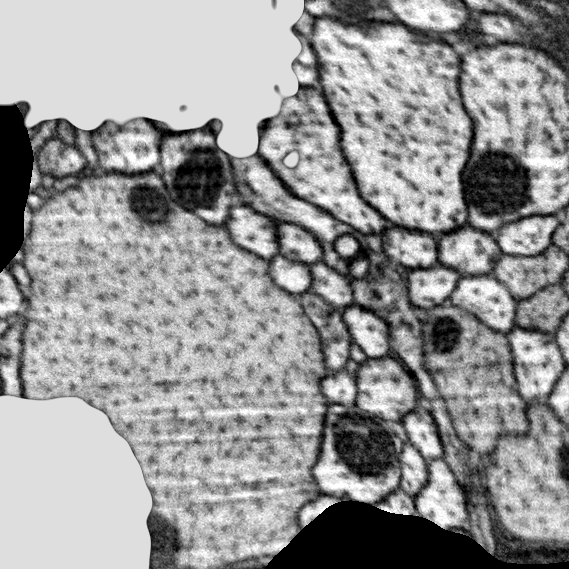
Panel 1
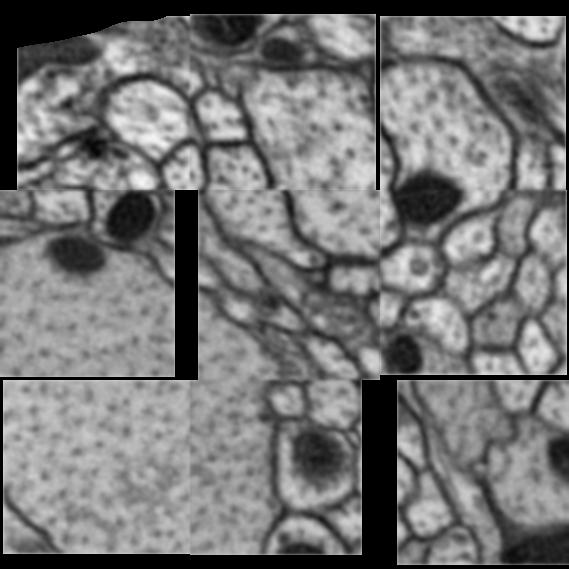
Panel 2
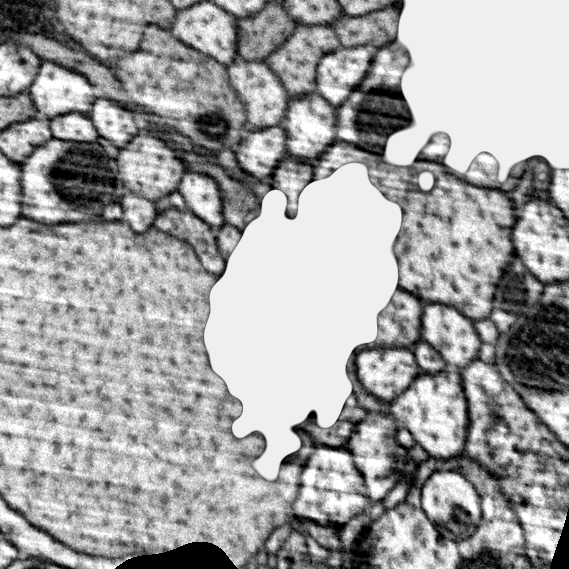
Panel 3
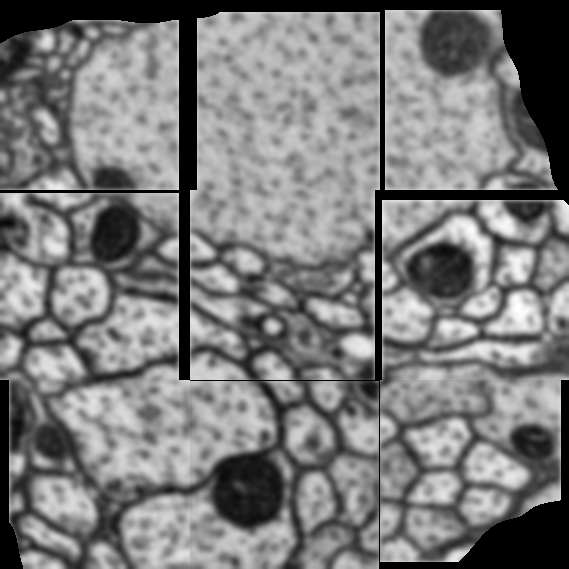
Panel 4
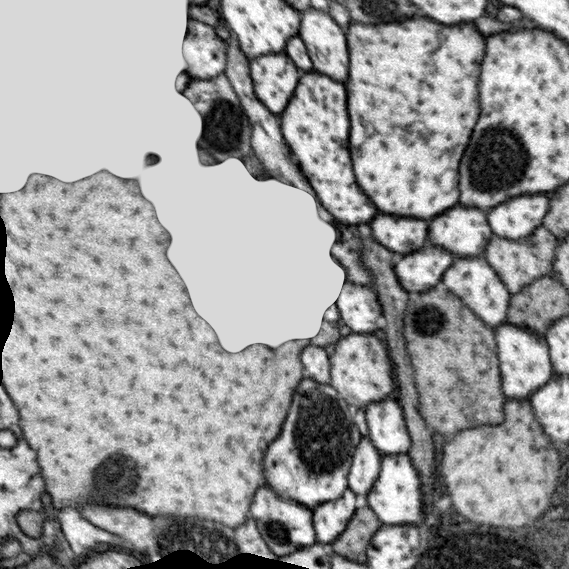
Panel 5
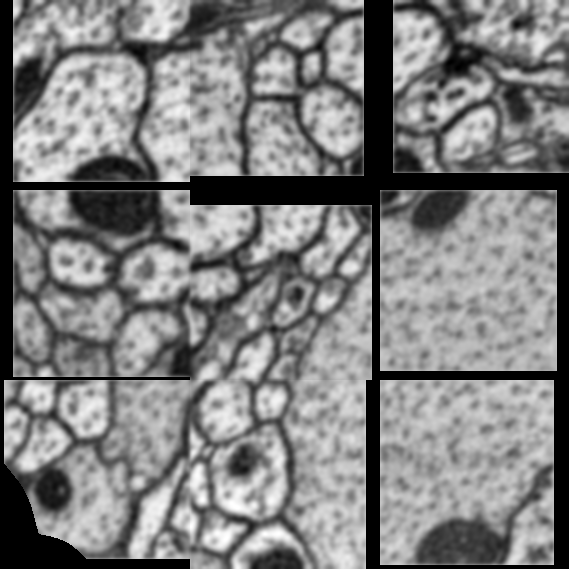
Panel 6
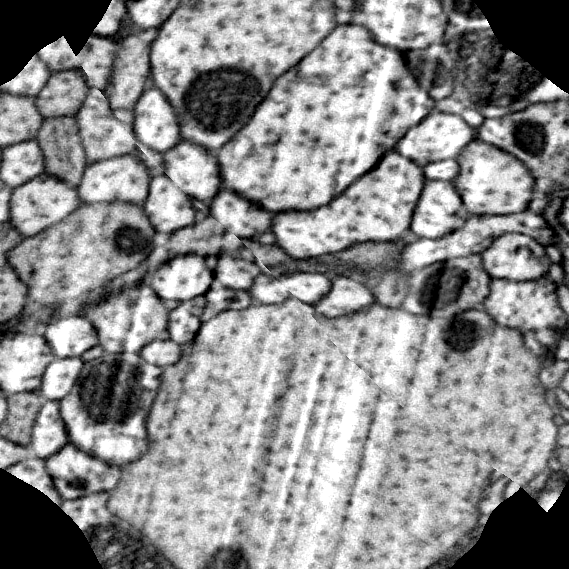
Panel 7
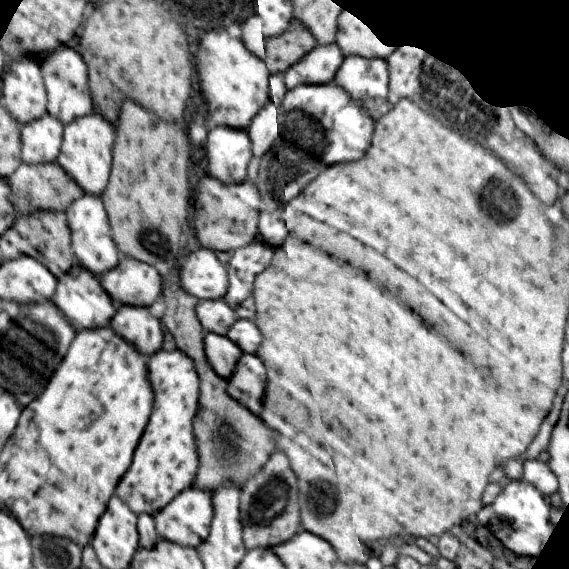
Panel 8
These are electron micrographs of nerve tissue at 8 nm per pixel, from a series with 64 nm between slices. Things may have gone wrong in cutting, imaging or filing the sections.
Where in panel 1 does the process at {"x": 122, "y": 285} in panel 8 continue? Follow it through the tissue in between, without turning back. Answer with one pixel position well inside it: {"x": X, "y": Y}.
{"x": 429, "y": 286}

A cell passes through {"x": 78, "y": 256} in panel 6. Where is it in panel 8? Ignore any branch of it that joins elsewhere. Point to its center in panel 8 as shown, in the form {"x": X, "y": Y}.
{"x": 29, "y": 279}

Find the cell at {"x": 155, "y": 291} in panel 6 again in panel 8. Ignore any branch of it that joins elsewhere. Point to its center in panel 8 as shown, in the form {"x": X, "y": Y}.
{"x": 81, "y": 297}

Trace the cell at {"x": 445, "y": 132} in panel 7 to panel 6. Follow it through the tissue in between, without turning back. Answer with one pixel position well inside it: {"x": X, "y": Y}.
{"x": 274, "y": 76}

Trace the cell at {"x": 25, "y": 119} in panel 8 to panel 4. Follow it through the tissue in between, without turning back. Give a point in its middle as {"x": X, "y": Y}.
{"x": 479, "y": 506}

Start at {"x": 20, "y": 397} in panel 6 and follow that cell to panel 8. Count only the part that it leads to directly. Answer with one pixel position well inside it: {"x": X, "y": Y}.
{"x": 40, "y": 140}

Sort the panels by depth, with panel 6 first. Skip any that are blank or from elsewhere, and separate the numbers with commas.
6, 2, 4, 1, 3, 5, 7, 8

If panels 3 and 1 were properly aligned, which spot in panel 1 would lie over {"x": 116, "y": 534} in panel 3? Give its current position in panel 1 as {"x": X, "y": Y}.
{"x": 47, "y": 341}

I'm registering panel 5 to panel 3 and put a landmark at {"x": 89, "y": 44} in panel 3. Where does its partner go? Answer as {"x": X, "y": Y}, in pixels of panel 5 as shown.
{"x": 447, "y": 479}

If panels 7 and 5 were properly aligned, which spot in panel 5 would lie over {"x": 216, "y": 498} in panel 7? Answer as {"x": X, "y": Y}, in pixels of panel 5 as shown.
{"x": 182, "y": 433}

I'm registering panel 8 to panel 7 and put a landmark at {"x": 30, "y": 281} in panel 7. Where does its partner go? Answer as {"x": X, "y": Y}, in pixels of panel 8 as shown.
{"x": 161, "y": 123}

